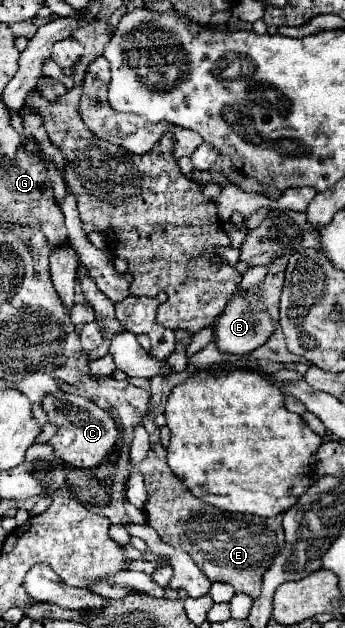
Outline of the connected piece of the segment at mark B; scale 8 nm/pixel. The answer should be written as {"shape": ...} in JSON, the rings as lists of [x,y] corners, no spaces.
{"shape":[[[231,294],[223,312],[215,318],[213,332],[215,332],[217,348],[225,354],[237,354],[237,356],[243,356],[253,352],[255,348],[261,348],[275,332],[275,324],[265,310],[267,306],[261,300],[251,300],[249,304],[249,300],[241,300],[241,294]]]}

